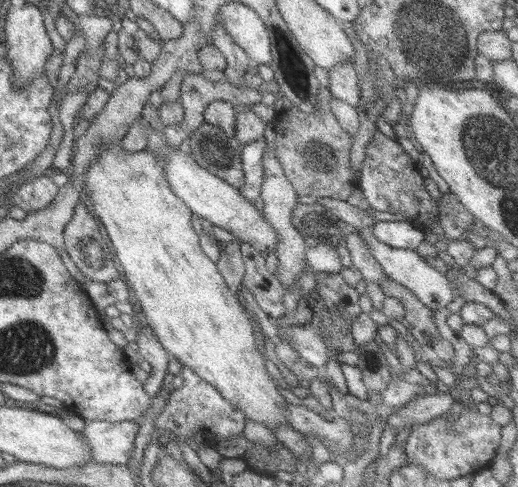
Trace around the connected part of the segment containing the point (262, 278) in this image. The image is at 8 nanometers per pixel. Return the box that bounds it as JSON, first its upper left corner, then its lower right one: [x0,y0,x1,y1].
[240,242,283,319]

